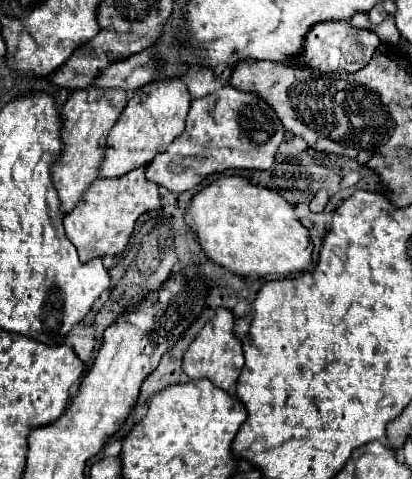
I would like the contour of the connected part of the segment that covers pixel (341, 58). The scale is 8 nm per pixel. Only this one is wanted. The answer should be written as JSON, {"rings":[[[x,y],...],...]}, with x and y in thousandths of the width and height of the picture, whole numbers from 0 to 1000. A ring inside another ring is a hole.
{"rings":[[[833,42],[779,46],[779,50],[765,50],[755,58],[755,67],[745,71],[740,109],[721,121],[716,134],[755,138],[755,142],[769,142],[779,150],[862,150],[900,125],[920,88],[925,84],[910,67],[886,63],[886,58],[862,58],[852,46],[833,46]]]}

